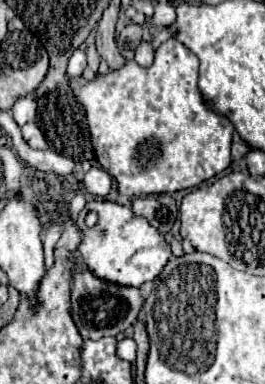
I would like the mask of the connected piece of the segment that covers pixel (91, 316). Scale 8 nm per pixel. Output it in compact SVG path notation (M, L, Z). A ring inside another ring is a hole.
M85 263L79 265L73 273L73 285L71 285L71 317L73 323L83 339L99 341L103 337L115 337L117 333L123 333L127 327L137 323L139 311L143 307L143 295L137 287L123 287L105 279L99 279L89 271Z

